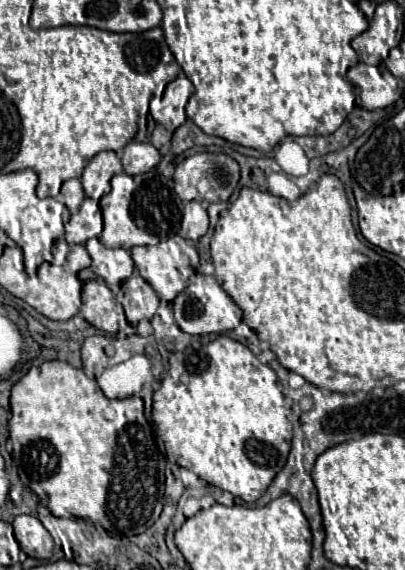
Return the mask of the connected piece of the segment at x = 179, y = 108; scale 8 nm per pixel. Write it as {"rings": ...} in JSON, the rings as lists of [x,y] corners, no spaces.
{"rings":[[[178,76],[176,80],[166,86],[166,90],[158,102],[156,102],[156,98],[150,101],[152,118],[166,130],[174,132],[186,120],[184,106],[188,102],[188,98],[192,96],[192,92],[194,92],[192,82],[186,76]]]}

